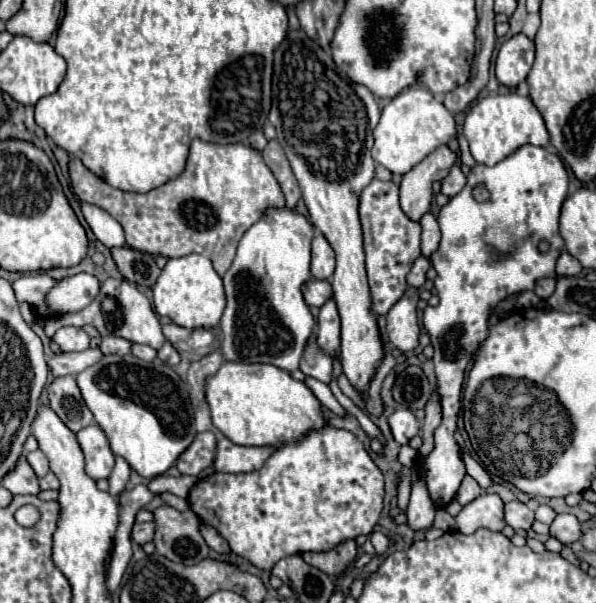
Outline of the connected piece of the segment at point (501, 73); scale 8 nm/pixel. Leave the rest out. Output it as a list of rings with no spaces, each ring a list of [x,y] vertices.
[[[515,34],[505,40],[499,48],[495,60],[495,74],[497,80],[507,86],[515,88],[519,82],[527,78],[535,62],[535,44],[525,34]]]

